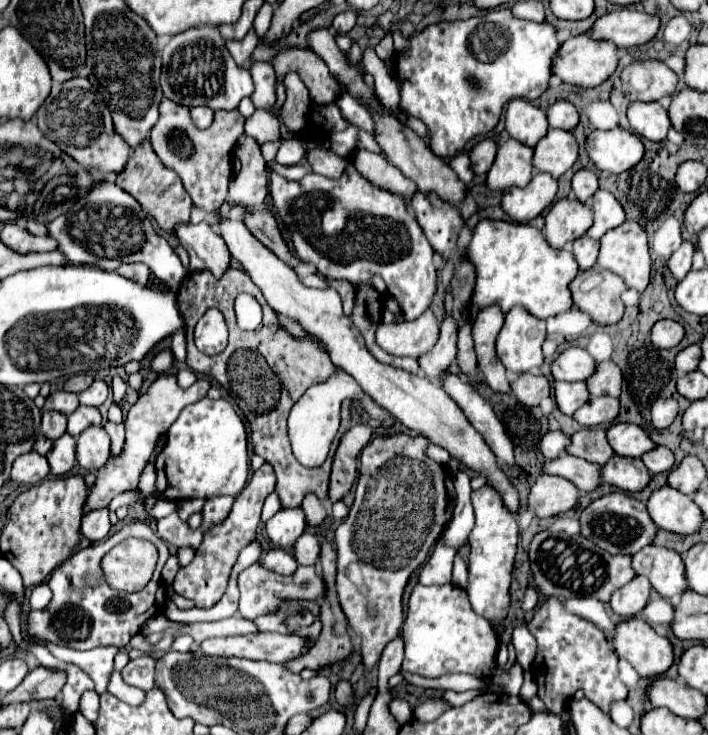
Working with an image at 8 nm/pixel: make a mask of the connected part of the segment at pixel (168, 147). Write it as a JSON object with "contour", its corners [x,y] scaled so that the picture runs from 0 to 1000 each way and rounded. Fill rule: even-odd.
{"contour":[[[230,136],[225,141],[225,163],[213,177],[213,196],[219,210],[233,226],[256,239],[273,278],[295,291],[306,288],[318,275],[321,250],[326,242],[326,212],[338,185],[343,182],[343,171],[346,161],[338,155],[338,150],[309,150],[304,152],[304,166],[295,177],[278,177],[267,161],[267,147],[250,144],[242,136]]]}

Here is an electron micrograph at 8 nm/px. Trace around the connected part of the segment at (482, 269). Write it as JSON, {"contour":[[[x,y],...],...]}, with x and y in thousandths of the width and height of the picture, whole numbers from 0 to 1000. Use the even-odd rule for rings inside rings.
{"contour":[[[679,299],[660,335],[660,351],[674,362],[665,427],[671,427],[671,419],[705,414],[710,424],[719,424],[725,416],[739,416],[750,430],[773,435],[809,419],[804,384],[818,373],[818,362],[804,340],[778,337],[756,307]]]}

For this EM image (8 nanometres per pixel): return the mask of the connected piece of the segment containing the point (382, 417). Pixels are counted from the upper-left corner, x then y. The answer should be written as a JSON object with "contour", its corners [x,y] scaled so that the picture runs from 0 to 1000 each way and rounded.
{"contour":[[[473,498],[473,506],[459,520],[453,520],[448,525],[439,525],[422,541],[422,547],[414,552],[414,558],[408,563],[408,596],[411,596],[414,618],[428,634],[453,634],[453,629],[459,629],[465,607],[468,607],[480,578],[482,550],[484,544],[492,541],[493,544],[504,544],[510,550],[513,561],[518,561],[527,571],[535,571],[541,585],[549,585],[549,582],[558,580],[558,569],[547,558],[541,558],[535,550],[530,550],[507,528],[504,520],[493,509],[487,509],[487,503]]]}

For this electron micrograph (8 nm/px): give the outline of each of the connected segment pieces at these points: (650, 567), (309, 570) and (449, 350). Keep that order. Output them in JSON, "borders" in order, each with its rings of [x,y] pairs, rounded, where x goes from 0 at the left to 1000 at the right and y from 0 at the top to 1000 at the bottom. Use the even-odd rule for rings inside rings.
{"borders":[[[[925,740],[911,743],[894,756],[894,776],[900,776],[905,784],[914,784],[936,814],[962,811],[973,803],[965,759],[953,748]]],[[[355,767],[338,781],[338,803],[340,803],[340,816],[338,816],[338,835],[343,841],[360,844],[363,838],[371,835],[386,835],[394,830],[394,822],[403,816],[439,816],[445,819],[448,814],[459,811],[459,792],[448,781],[445,770],[422,770],[411,784],[397,784],[386,781],[383,776],[374,776],[363,767]]],[[[631,430],[631,433],[626,435],[623,457],[620,457],[614,473],[609,473],[609,479],[595,482],[595,484],[589,487],[595,503],[600,506],[600,512],[603,512],[606,517],[612,517],[612,514],[626,514],[629,506],[634,503],[634,498],[640,495],[643,482],[645,482],[643,457],[645,457],[645,441],[640,438],[637,430]]]]}

